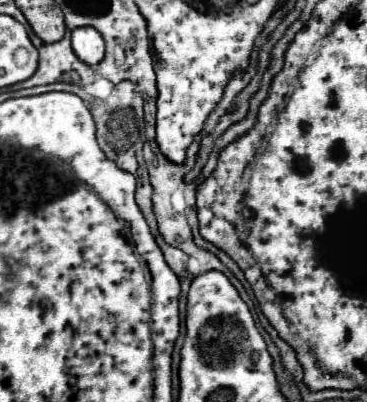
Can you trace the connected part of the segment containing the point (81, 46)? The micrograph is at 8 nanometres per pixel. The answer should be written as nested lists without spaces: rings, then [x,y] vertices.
[[[86,26],[86,28],[76,28],[72,32],[72,48],[76,52],[76,56],[90,64],[90,66],[96,66],[104,60],[104,52],[106,52],[106,46],[104,46],[104,38],[100,36],[100,32],[96,32],[94,28]]]

